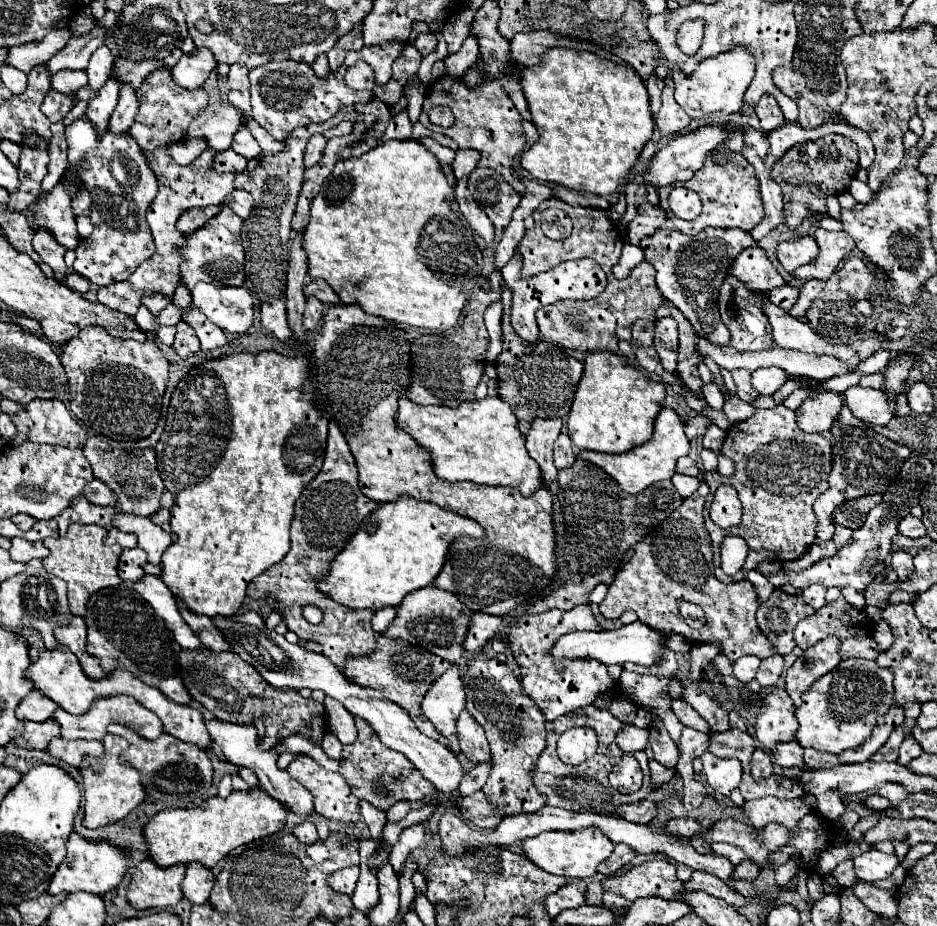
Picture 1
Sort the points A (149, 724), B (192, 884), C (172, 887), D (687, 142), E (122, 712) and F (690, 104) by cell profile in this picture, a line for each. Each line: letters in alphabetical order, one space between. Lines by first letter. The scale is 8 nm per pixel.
A E
B
C
D
F

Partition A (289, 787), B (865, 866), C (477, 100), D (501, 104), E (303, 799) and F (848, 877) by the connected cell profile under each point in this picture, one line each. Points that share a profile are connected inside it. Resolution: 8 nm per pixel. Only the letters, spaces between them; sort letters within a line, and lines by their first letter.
A E
B
C D
F

